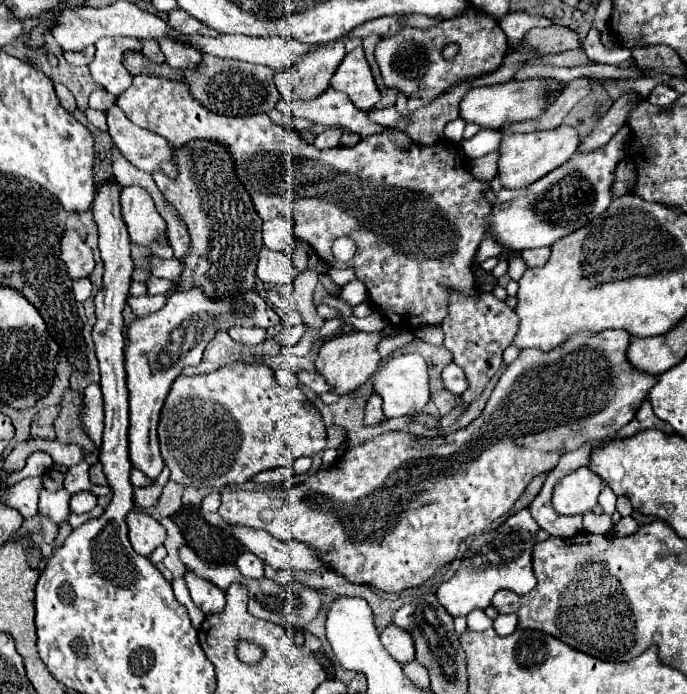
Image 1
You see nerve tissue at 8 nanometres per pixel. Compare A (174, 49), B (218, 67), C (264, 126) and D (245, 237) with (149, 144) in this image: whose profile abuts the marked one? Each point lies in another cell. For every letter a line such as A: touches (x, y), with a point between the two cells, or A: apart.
A: apart
B: apart
C: touches (143, 127)
D: touches (172, 163)

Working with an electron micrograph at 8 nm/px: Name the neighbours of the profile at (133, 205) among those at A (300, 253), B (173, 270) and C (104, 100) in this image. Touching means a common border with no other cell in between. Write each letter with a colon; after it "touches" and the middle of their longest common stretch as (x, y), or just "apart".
A: apart
B: touches (161, 257)
C: apart

